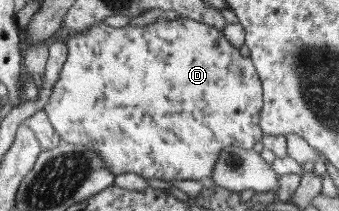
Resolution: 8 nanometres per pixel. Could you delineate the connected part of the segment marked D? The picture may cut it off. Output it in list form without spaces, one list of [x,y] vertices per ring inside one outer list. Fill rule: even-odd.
[[[175,18],[172,21],[156,20],[144,26],[126,25],[113,28],[103,22],[93,24],[85,31],[68,33],[66,43],[69,48],[60,80],[45,106],[51,123],[60,134],[61,140],[72,145],[82,145],[95,150],[104,161],[105,167],[114,174],[134,172],[145,178],[158,180],[204,180],[212,178],[221,152],[229,146],[239,146],[246,150],[259,148],[263,138],[261,127],[264,106],[263,80],[257,72],[251,56],[244,57],[238,47],[227,39],[224,31],[189,18]]]

